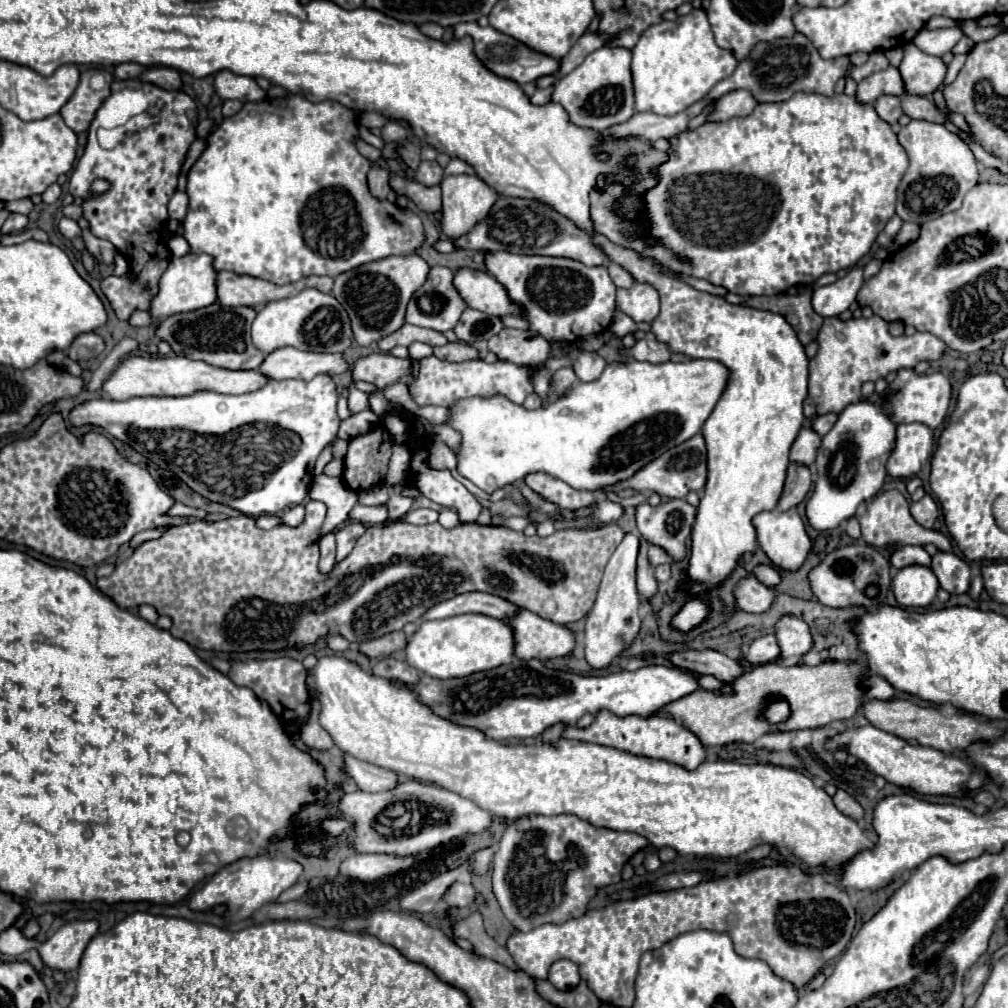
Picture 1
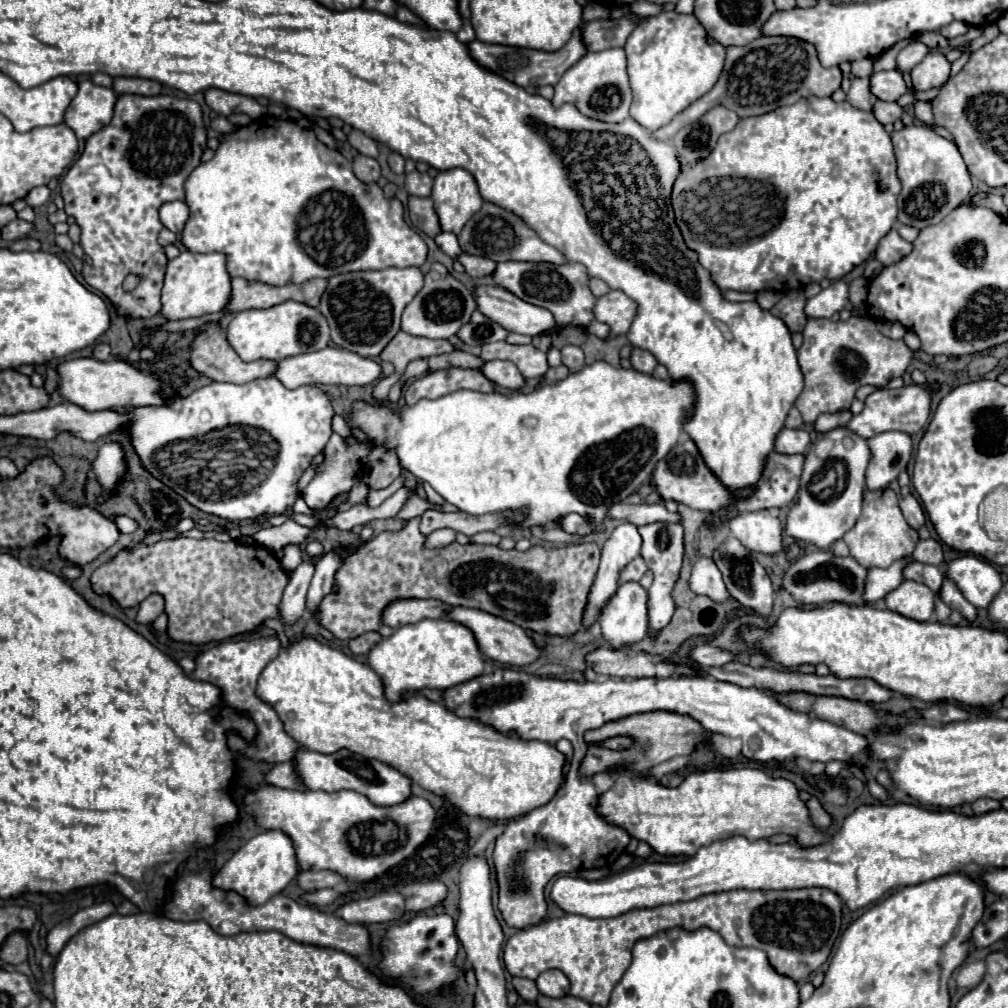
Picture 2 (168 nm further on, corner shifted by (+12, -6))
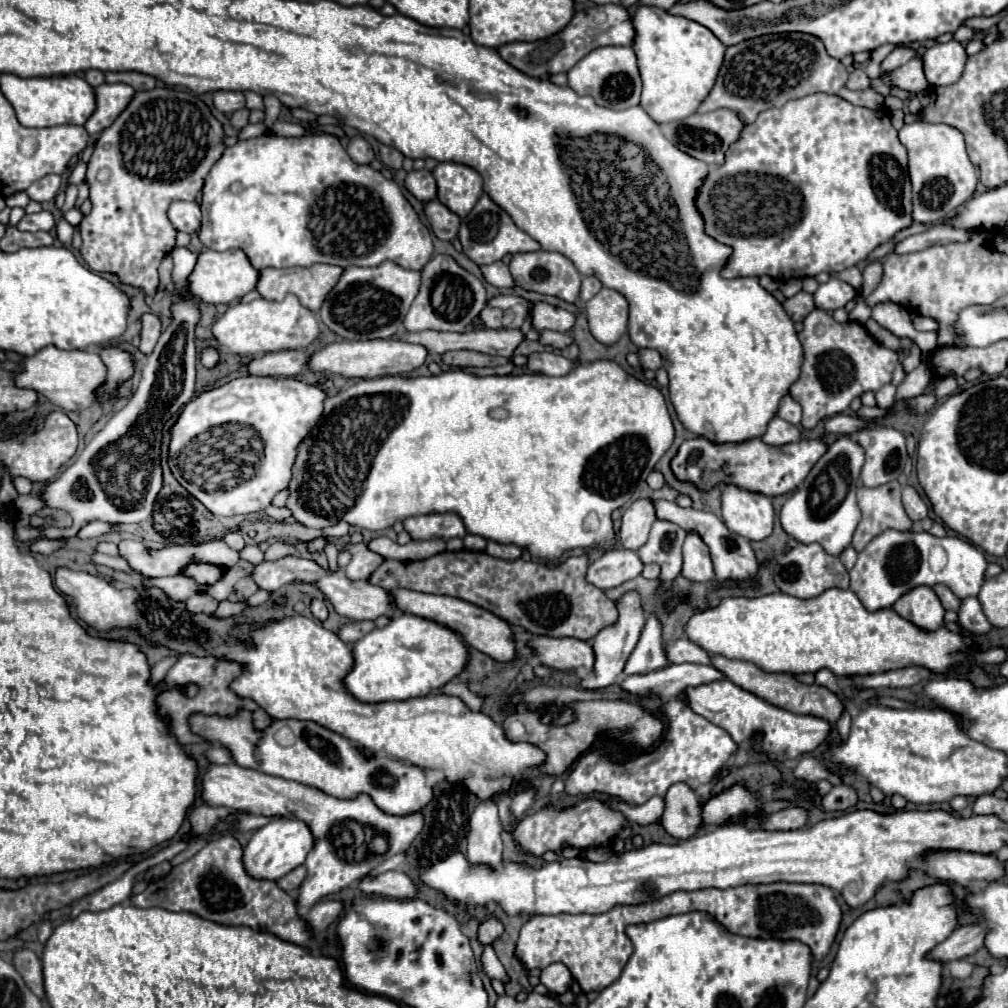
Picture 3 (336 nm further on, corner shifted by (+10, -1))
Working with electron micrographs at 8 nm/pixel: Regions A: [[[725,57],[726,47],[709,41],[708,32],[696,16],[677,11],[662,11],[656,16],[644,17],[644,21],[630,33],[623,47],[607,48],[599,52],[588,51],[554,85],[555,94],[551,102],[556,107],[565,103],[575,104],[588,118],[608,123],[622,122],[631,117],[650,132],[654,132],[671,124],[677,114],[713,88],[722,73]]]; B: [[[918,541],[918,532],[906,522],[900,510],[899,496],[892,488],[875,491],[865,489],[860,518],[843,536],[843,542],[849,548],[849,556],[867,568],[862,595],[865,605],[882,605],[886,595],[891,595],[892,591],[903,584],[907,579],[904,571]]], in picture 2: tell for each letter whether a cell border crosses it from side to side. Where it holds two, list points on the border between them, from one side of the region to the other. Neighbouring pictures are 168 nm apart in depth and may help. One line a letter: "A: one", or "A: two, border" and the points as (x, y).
A: two, border (623, 47), (626, 56), (626, 73), (632, 93), (632, 101), (628, 111), (629, 116)
B: two, border (909, 556), (903, 555), (886, 567), (873, 566), (867, 568)

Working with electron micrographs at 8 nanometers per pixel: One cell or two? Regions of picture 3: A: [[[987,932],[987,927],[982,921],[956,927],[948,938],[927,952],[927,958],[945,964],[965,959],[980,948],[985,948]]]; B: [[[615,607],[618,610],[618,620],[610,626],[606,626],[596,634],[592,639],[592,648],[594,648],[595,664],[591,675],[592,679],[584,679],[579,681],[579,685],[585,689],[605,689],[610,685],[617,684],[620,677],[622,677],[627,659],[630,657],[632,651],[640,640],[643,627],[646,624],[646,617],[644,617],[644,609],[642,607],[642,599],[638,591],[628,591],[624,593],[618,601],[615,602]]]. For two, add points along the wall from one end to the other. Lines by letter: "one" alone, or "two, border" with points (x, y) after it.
A: one
B: one

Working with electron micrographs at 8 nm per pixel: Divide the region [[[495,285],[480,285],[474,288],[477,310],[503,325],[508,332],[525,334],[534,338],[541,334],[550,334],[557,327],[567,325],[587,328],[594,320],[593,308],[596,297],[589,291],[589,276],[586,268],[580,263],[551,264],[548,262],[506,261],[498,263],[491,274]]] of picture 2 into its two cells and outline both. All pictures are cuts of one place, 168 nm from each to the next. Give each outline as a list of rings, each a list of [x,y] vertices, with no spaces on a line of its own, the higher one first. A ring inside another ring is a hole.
[[[506,261],[498,263],[491,274],[494,283],[528,301],[530,304],[546,308],[552,312],[557,327],[567,325],[587,328],[594,320],[593,308],[596,297],[589,291],[589,276],[580,263],[551,264],[548,262]]]
[[[497,285],[474,288],[477,310],[503,325],[508,332],[534,338],[557,329],[556,319],[546,308],[535,306]]]

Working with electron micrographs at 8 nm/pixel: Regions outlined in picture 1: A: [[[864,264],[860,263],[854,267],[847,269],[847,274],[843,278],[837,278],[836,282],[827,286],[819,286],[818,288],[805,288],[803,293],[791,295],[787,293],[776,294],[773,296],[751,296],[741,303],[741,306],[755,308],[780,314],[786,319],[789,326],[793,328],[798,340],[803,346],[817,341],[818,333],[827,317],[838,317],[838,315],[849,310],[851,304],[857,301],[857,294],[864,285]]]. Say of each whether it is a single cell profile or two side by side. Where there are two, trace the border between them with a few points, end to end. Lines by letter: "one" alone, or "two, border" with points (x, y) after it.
A: two, border (813, 289), (810, 297), (811, 307), (825, 318)

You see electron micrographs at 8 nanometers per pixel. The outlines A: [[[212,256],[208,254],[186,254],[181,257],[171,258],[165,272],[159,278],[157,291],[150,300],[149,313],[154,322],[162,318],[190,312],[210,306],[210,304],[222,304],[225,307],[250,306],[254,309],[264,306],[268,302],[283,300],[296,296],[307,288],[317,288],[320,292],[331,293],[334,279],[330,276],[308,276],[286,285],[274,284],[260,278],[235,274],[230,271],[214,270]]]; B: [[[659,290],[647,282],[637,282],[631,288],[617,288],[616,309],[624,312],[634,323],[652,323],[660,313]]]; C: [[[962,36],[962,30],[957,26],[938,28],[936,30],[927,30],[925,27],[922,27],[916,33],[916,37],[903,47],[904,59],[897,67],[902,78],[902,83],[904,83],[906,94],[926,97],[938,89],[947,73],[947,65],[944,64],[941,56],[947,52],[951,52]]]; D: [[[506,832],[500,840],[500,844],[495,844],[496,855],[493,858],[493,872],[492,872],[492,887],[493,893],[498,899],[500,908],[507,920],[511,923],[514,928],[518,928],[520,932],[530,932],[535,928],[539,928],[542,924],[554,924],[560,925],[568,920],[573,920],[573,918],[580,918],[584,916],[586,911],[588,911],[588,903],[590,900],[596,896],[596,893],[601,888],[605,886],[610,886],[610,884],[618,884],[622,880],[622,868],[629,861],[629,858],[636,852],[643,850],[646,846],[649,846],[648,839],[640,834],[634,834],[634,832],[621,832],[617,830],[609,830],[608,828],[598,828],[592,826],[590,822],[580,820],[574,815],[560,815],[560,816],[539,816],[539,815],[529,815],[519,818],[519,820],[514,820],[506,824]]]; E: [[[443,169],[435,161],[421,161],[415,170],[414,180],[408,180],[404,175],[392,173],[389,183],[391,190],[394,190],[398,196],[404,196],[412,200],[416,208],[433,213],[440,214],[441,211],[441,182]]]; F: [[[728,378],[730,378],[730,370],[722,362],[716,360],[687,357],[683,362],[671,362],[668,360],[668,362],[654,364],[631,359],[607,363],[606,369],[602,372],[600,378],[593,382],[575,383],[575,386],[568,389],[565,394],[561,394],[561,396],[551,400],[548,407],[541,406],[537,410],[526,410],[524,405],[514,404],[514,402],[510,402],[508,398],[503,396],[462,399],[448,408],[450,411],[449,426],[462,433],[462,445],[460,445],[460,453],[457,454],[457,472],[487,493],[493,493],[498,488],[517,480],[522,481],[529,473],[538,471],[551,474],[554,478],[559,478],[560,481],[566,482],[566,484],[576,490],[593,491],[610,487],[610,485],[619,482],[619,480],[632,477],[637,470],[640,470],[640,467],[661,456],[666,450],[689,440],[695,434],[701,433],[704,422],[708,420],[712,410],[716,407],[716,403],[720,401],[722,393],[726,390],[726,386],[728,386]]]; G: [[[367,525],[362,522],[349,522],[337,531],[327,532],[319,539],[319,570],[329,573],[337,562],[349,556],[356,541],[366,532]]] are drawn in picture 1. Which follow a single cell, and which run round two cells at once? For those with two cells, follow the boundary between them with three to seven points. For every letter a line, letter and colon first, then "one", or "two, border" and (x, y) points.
A: two, border (217, 272), (214, 277), (216, 302)
B: one
C: two, border (910, 41), (923, 51), (940, 57)
D: one
E: two, border (414, 180), (428, 186), (438, 185)
F: one
G: two, border (335, 531), (335, 557), (337, 561)

